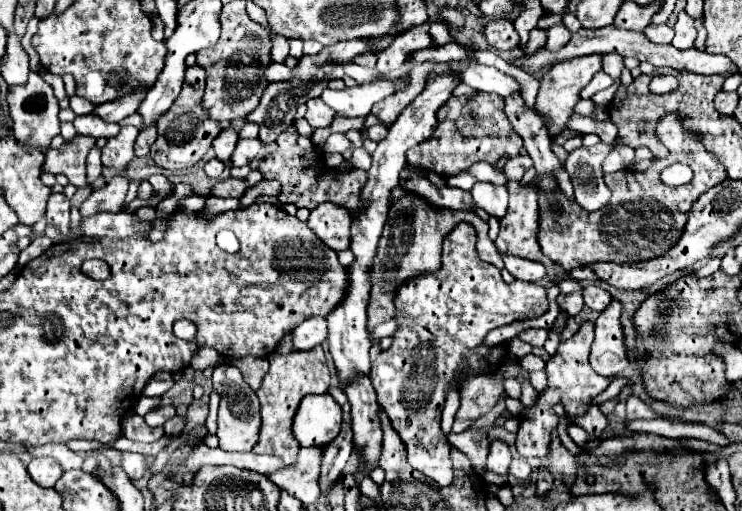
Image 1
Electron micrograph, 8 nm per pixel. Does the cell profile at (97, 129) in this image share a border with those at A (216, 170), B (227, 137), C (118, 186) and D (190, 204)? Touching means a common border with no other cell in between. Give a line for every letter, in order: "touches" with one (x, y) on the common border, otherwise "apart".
A: apart
B: apart
C: apart
D: apart

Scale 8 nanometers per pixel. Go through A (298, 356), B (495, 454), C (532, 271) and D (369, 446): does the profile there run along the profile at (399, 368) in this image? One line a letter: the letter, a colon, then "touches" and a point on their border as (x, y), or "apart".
A: apart
B: apart
C: touches (529, 281)
D: touches (374, 391)

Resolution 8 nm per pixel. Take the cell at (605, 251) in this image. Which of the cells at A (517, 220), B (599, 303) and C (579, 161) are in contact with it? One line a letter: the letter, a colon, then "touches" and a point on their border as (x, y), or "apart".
A: touches (538, 238)
B: apart
C: touches (589, 210)

